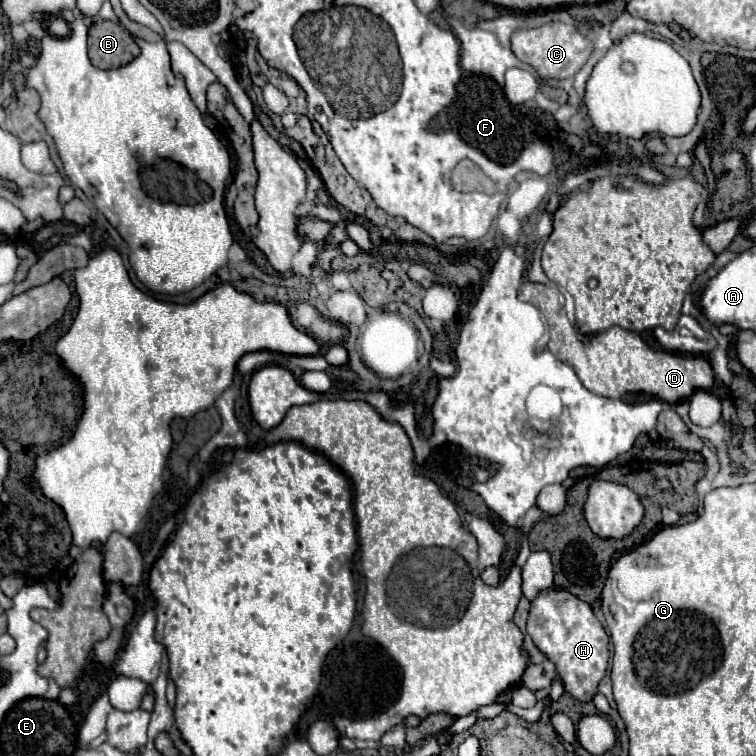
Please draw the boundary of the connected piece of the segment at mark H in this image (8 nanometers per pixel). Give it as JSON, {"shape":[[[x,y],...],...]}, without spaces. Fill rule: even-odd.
{"shape":[[[550,588],[532,602],[528,616],[528,634],[556,666],[558,674],[564,680],[564,690],[582,702],[592,700],[596,686],[604,678],[608,666],[608,634],[594,616],[592,606],[584,600],[578,600],[566,590]]]}

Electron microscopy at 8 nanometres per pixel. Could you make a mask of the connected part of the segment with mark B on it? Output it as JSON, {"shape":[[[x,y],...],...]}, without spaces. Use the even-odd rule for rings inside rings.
{"shape":[[[98,20],[88,30],[88,56],[96,68],[118,68],[140,54],[134,38],[116,22]]]}

